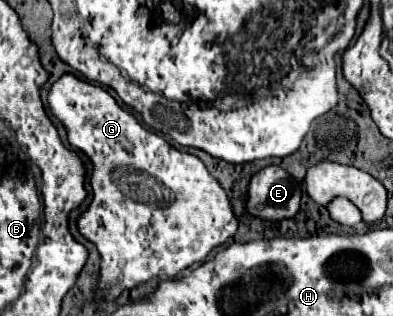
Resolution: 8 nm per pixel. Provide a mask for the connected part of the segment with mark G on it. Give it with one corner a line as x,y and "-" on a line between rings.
63,74
51,86
47,102
53,116
63,124
71,148
81,150
93,164
93,200
77,218
77,228
83,238
97,246
101,256
99,280
93,286
97,300
115,300
125,290
133,290
151,278
175,278
191,264
203,262
213,248
237,234
239,220
233,212
231,198
209,174
205,164
197,156
173,148
155,132
145,130
107,90
83,82
73,74

